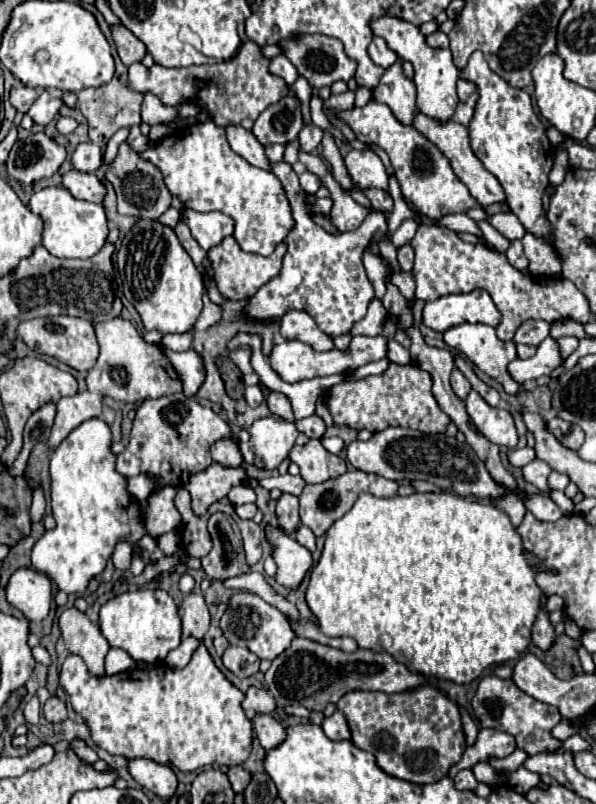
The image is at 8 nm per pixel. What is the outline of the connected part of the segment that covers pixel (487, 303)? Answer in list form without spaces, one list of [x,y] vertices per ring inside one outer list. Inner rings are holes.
[[[476,289],[464,295],[444,295],[424,305],[424,325],[432,331],[444,333],[460,323],[484,323],[496,327],[500,323],[500,313],[492,297]]]

